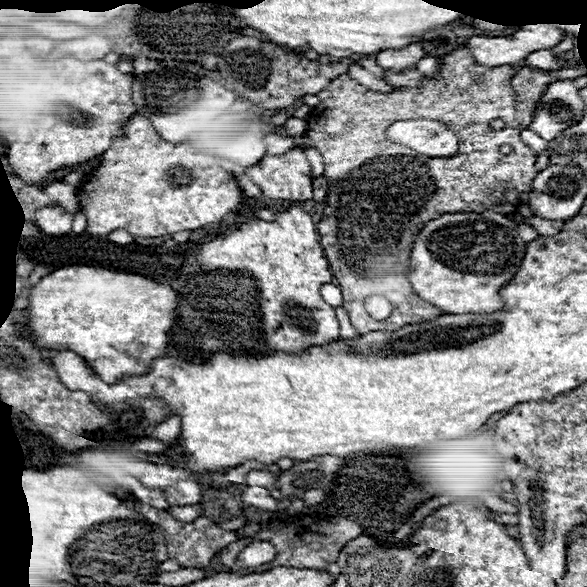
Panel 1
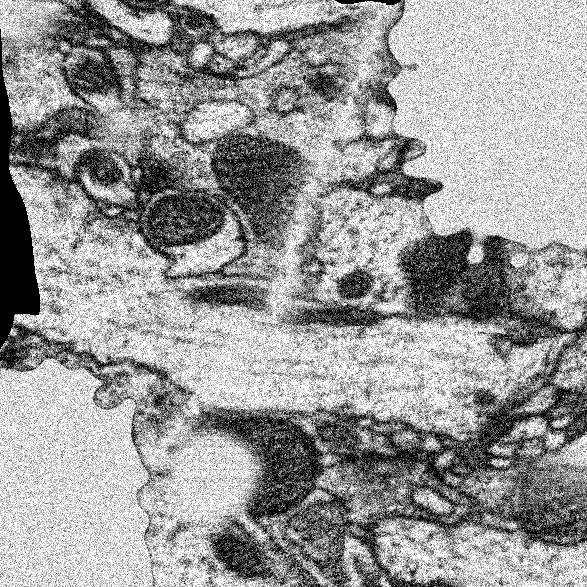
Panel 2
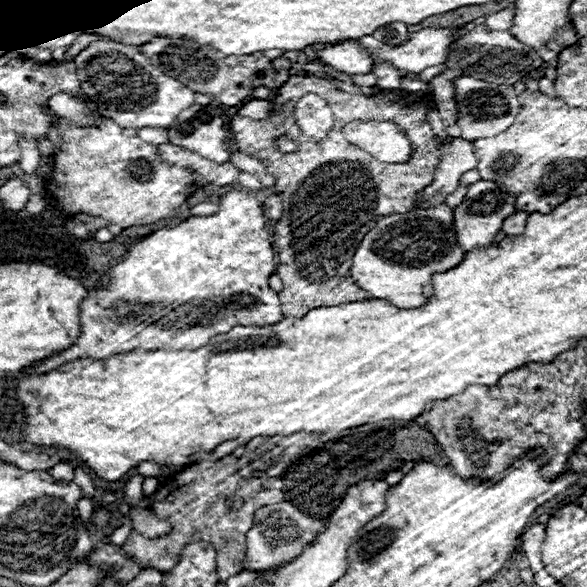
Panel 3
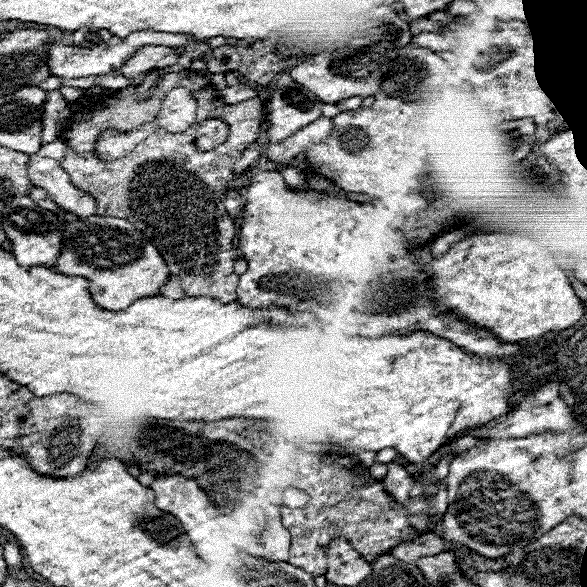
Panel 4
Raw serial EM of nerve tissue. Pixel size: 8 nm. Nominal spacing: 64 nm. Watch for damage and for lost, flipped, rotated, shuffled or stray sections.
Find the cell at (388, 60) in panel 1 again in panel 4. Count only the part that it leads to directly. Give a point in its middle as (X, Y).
(143, 60)

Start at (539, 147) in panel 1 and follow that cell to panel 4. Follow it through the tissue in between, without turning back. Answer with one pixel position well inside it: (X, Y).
(44, 171)

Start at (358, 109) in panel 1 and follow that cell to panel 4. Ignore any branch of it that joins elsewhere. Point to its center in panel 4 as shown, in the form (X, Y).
(169, 191)

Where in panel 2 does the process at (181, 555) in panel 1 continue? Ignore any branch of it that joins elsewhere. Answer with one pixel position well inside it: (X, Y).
(490, 488)

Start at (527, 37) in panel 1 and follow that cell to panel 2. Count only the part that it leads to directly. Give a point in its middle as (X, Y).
(146, 28)

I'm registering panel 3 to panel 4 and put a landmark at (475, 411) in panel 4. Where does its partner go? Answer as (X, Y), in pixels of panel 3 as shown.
(46, 438)

